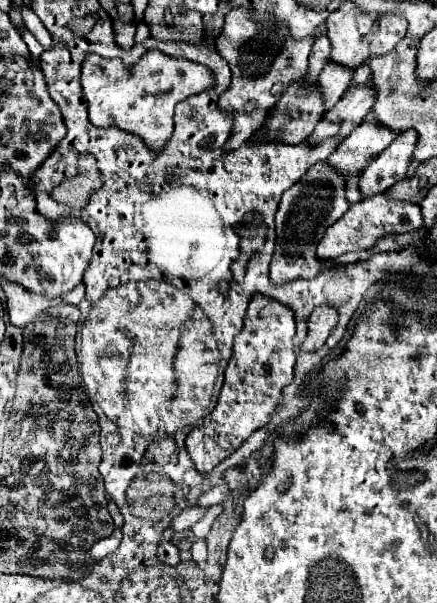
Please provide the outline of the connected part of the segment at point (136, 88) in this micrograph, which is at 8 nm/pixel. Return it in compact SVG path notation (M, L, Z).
M150 49L130 69L120 59L104 59L104 57L98 57L92 53L84 59L80 83L82 83L86 103L88 103L88 117L94 127L102 127L102 129L116 127L126 133L138 135L146 143L148 149L152 149L154 153L160 153L174 133L174 107L180 101L188 99L190 95L198 95L206 89L210 89L212 85L216 85L216 77L214 77L212 69L208 69L206 65L194 63L184 57L172 57L158 49Z

